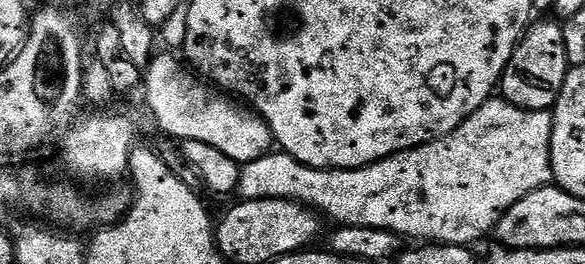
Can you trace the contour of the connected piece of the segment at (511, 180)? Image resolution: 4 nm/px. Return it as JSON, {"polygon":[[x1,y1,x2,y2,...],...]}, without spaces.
{"polygon":[[491,98,471,114,464,123,456,130,452,130,447,136,442,136,432,144,421,144,419,148,409,148,403,152,392,154,383,160,377,160,375,164,365,164,362,168,313,168,307,164,302,164,296,158,292,158,287,152,281,150,271,151,265,156,256,158,252,162,241,165,242,173,238,183,237,195,244,200,292,200,296,204,305,204,314,209,315,212,326,216,330,220,335,220,335,225,341,226,372,226,378,230,388,230,395,232,398,236,409,238,414,242,433,242,435,244,464,244,467,246,477,245,477,240,489,237,493,233,496,222,524,194,532,194,532,190,540,190,547,187,553,181,552,162,550,161,550,127,552,126,552,115,549,111,533,112,524,110,520,106,512,106,507,100,501,98]]}

